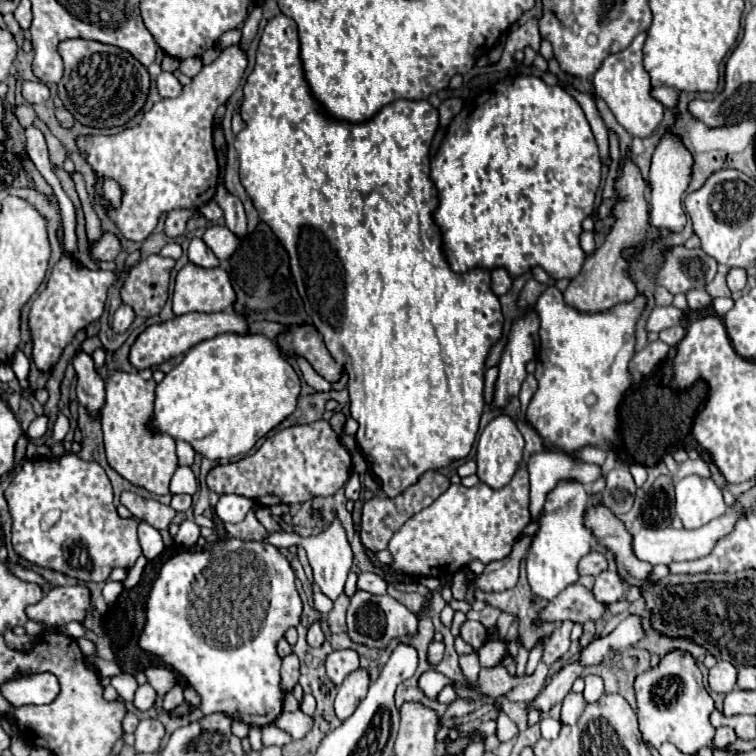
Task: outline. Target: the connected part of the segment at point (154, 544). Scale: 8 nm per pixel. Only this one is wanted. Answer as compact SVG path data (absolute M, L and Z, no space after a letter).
M146 521L138 523L138 537L140 537L140 545L142 545L142 553L152 561L156 559L162 549L164 549L164 541L160 537L160 531L154 529L152 525L148 525Z

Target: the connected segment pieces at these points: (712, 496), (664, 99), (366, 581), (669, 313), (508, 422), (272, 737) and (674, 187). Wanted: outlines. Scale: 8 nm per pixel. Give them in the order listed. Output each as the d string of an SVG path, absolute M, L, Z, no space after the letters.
M688 475L676 481L676 515L686 529L698 529L726 513L720 487L708 477Z
M656 87L656 89L652 89L652 95L654 95L654 99L658 99L666 109L674 109L674 105L676 105L676 101L678 101L678 93L676 93L674 89L670 89L670 87Z
M360 573L356 587L360 591L368 591L374 595L384 595L386 593L386 581L374 573Z
M672 305L668 307L654 307L648 321L646 321L646 331L648 333L660 333L662 329L668 329L668 327L674 327L680 323L684 311L682 309L676 309Z
M508 415L494 417L482 431L476 447L478 477L486 485L500 489L510 483L522 461L524 439Z
M270 723L268 727L262 729L262 745L264 745L264 747L268 747L268 745L278 745L278 747L282 747L282 745L288 743L288 741L292 741L292 737L290 737L286 731L278 729L274 723Z
M666 135L660 145L656 147L652 155L652 167L650 167L650 223L662 231L678 231L686 223L686 213L682 209L682 195L690 181L690 167L692 167L692 155L682 147L678 137Z

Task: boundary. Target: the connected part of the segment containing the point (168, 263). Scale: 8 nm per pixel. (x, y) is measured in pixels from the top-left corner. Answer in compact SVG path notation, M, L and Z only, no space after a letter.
M150 255L130 269L128 279L120 289L122 303L130 305L136 315L158 315L168 299L168 283L174 259Z

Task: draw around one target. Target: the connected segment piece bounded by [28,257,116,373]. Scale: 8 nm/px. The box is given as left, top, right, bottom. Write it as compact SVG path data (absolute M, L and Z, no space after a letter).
M62 257L54 265L46 289L34 299L28 315L28 329L32 337L32 363L40 373L48 373L58 363L64 347L72 343L74 335L80 329L100 319L106 303L106 293L114 281L114 271L92 271L74 263L70 257Z

